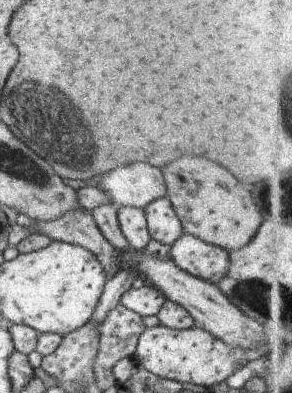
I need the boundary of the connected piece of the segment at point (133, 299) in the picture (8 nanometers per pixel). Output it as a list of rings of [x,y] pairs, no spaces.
[[[146,283],[141,289],[129,289],[123,293],[120,304],[135,311],[142,318],[158,316],[166,298],[152,285]]]

